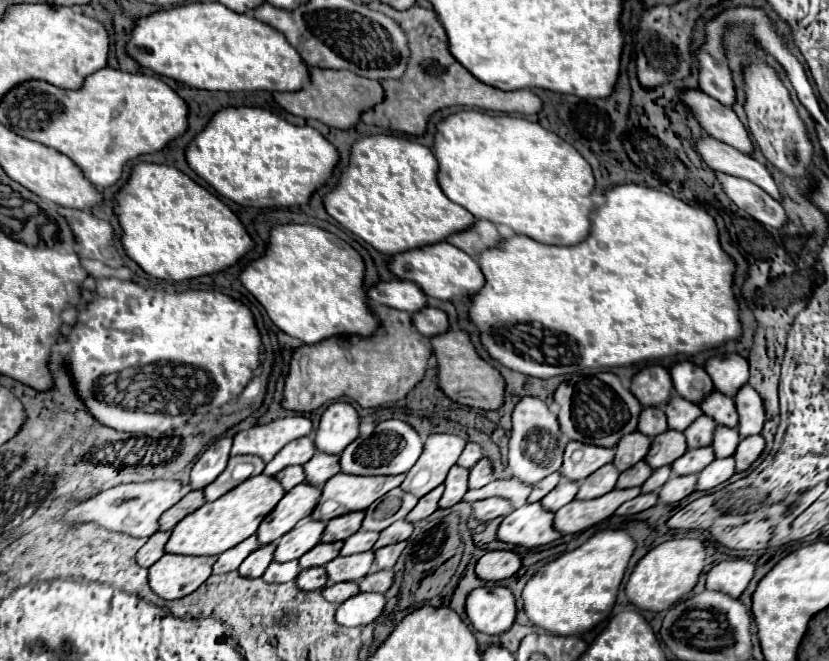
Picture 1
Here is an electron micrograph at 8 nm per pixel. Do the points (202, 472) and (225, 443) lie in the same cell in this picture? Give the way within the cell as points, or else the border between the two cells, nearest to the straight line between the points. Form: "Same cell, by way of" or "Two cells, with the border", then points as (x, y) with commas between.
Same cell, by way of (212, 470), (220, 464)

